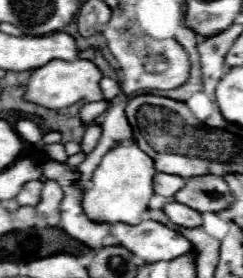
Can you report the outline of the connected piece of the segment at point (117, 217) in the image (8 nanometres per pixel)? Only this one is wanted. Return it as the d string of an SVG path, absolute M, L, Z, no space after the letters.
M136 142L124 146L114 146L96 168L92 182L84 192L84 212L96 222L126 222L138 224L148 218L148 202L154 196L152 180L158 170L154 170L154 160L140 150Z

